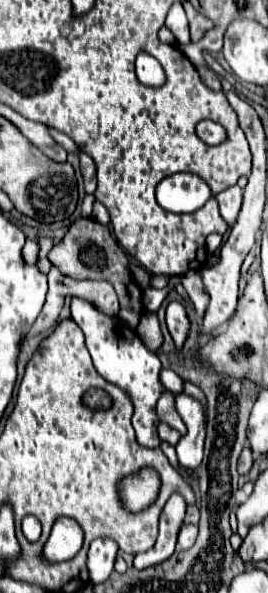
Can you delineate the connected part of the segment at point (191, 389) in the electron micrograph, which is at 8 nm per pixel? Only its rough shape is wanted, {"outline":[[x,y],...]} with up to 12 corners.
{"outline":[[183,383],[183,393],[195,397],[205,411],[207,417],[207,399],[203,391],[191,383]]}

